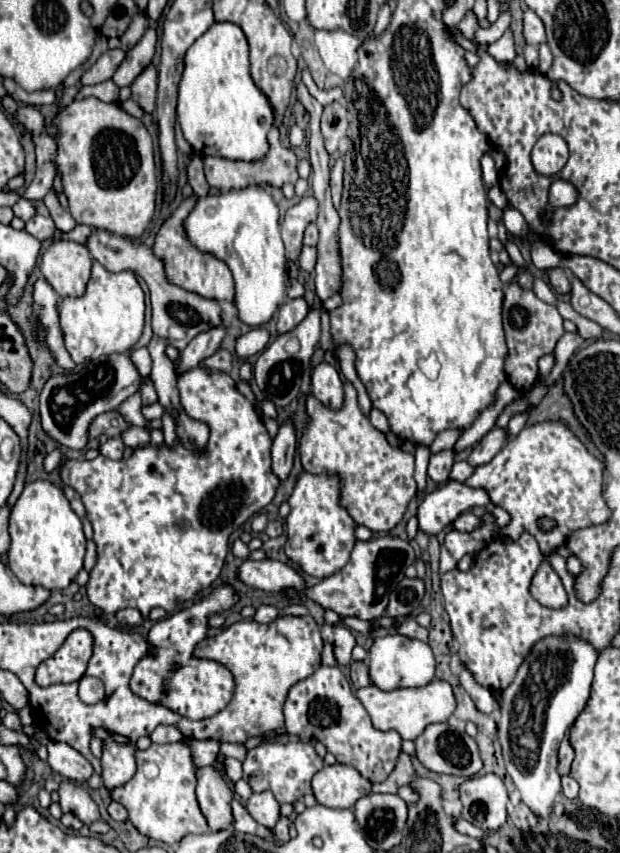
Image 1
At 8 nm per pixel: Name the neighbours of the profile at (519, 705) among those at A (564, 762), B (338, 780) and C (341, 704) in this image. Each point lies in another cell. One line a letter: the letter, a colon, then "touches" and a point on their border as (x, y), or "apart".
A: touches (557, 756)
B: apart
C: apart

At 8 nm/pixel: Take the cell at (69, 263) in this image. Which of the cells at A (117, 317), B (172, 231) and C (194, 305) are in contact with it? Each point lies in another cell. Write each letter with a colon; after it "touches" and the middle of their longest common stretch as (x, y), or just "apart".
A: touches (85, 286)
B: apart
C: touches (88, 251)

